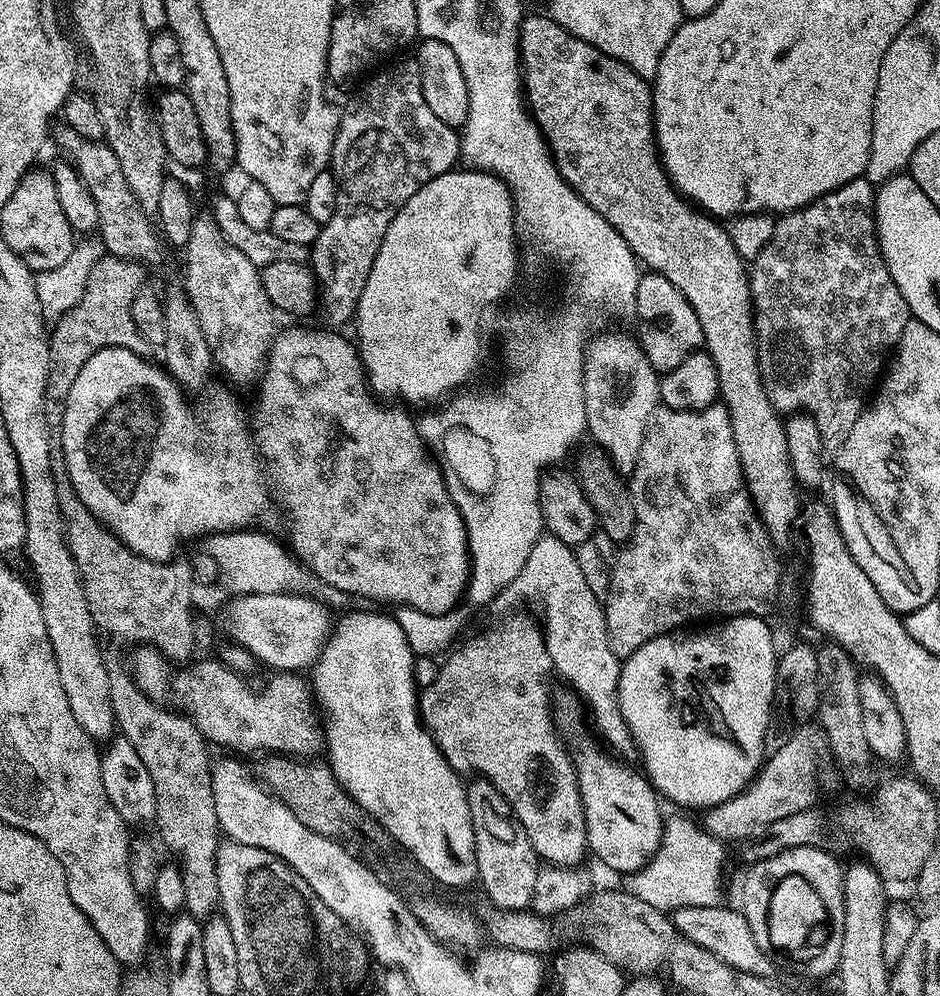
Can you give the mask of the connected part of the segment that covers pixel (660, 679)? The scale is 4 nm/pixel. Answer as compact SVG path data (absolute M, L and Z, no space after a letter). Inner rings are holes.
M733 616L725 619L721 628L712 628L709 632L700 632L697 636L688 636L683 640L680 634L655 636L650 642L638 646L629 656L623 657L618 678L618 706L622 710L622 718L632 735L632 741L639 750L639 759L644 759L644 768L652 775L654 787L660 787L661 794L674 803L682 803L684 807L692 806L704 810L710 802L729 800L733 794L743 791L744 785L758 771L756 754L763 750L764 736L760 733L760 724L752 724L752 616Z

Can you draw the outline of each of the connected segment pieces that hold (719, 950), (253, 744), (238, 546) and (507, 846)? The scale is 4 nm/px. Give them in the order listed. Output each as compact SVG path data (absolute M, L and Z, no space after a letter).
M715 904L714 906L677 908L671 913L672 924L687 940L710 950L710 954L714 954L730 967L749 972L755 976L768 976L770 972L768 970L769 953L761 948L760 943L754 938L744 913L735 907L732 907L733 909L724 907Z
M218 658L200 660L193 668L177 674L172 696L209 745L225 744L240 752L315 757L325 742L309 681L295 671L273 671L271 675L264 685L251 684L248 678L227 668Z
M243 529L238 532L211 533L204 544L218 562L219 583L234 592L233 595L286 593L302 596L321 597L327 585L313 571L305 567L262 530Z
M483 778L473 779L473 784L466 788L468 805L470 806L470 818L474 830L474 850L476 851L476 874L478 884L484 887L488 895L488 904L494 908L506 910L524 910L531 905L534 894L534 878L538 867L538 857L532 848L530 838L526 838L526 830L516 820L512 813L512 807L502 798L502 794L489 780Z

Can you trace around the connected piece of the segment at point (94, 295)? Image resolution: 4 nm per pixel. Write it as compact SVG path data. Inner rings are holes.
M107 254L101 256L94 270L90 270L90 278L86 278L86 290L82 298L78 298L76 305L55 321L48 341L50 366L44 395L44 413L49 429L59 430L62 426L66 394L70 394L74 378L78 378L78 370L86 366L95 352L103 348L125 348L145 358L153 355L154 345L138 334L138 326L134 326L132 317L136 292L145 283L144 272L145 265L137 264L135 260L123 260Z

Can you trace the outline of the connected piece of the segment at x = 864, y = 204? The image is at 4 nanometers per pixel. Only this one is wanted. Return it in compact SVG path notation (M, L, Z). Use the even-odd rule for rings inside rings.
M861 178L838 186L804 208L795 208L793 212L783 213L773 223L772 236L767 246L756 255L755 260L750 264L748 285L752 291L752 321L756 327L756 339L760 349L760 367L771 383L773 380L774 383L788 388L789 409L803 410L814 418L814 422L818 422L818 434L822 434L822 446L824 452L828 454L834 454L844 445L846 438L850 438L850 430L854 430L854 422L858 422L861 412L866 407L864 388L873 387L874 381L885 367L886 357L895 349L896 343L900 341L902 330L906 330L906 322L910 319L906 298L902 298L902 290L898 290L894 278L890 278L890 270L880 252L880 240L876 237L876 218L873 212L875 206L876 188L871 180ZM800 336L810 338L810 342L806 344L806 352L808 352L806 358L794 358L794 338L800 338Z

